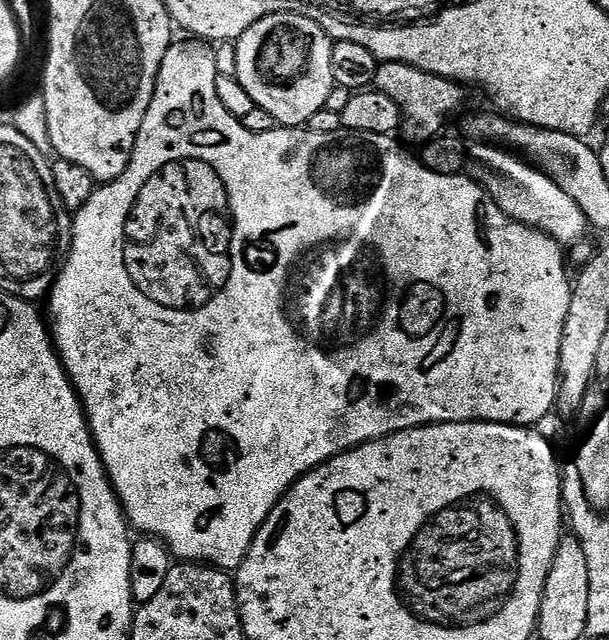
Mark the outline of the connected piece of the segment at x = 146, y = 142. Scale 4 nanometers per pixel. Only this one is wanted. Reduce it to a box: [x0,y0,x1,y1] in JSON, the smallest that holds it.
[48,37,572,573]

